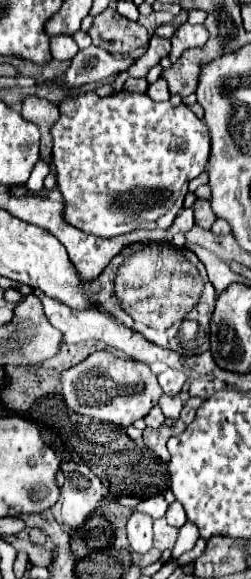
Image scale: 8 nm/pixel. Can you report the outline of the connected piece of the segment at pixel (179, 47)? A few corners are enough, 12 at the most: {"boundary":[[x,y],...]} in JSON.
{"boundary":[[183,24],[171,38],[169,58],[203,46],[209,32],[203,24]]}

